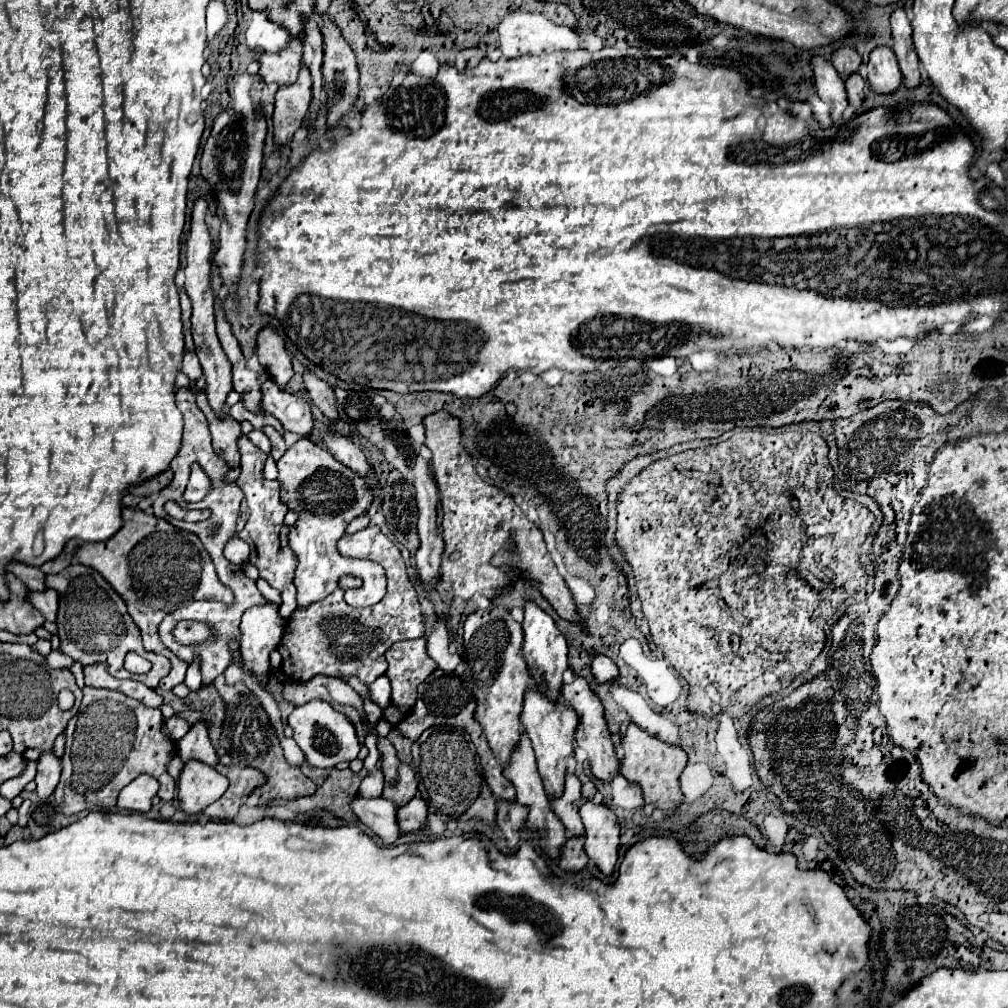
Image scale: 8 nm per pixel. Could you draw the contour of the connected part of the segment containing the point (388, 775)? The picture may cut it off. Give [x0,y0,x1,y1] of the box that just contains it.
[379,737,417,807]

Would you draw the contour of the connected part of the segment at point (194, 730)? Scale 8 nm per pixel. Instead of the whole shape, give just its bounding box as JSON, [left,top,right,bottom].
[177,723,217,765]

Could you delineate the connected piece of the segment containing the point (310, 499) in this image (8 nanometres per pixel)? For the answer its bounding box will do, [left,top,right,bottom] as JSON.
[275,439,387,609]

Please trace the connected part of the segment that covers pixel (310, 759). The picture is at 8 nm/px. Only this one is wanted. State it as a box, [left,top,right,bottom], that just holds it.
[289,700,361,769]

